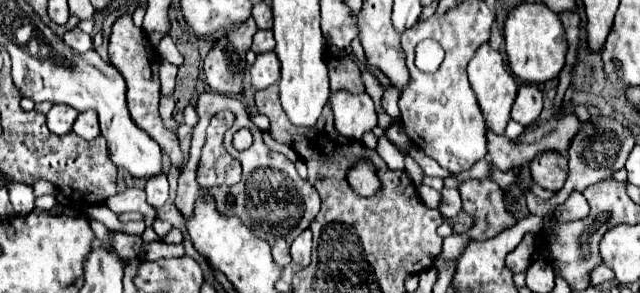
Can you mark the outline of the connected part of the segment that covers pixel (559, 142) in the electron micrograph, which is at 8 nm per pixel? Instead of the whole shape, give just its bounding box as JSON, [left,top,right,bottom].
[487,115,579,171]

